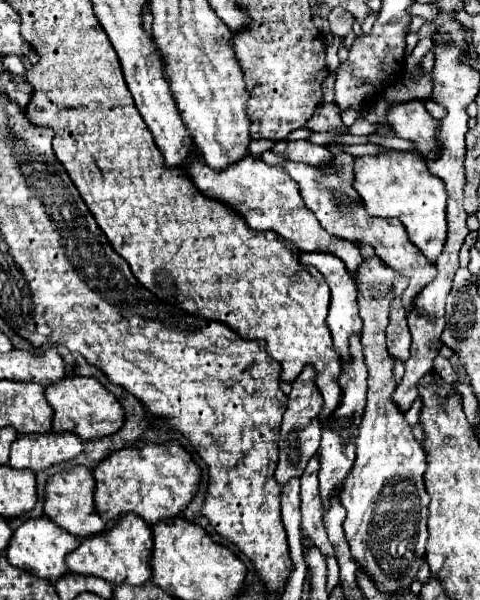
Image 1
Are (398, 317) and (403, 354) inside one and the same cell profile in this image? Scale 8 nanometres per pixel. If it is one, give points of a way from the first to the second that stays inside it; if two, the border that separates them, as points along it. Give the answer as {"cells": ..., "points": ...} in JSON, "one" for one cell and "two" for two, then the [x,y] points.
{"cells":"one","points":[[403,336]]}

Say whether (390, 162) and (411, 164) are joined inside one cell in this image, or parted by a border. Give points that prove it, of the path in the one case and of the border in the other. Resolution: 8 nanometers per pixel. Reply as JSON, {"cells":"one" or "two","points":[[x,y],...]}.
{"cells":"one","points":[[401,159]]}

